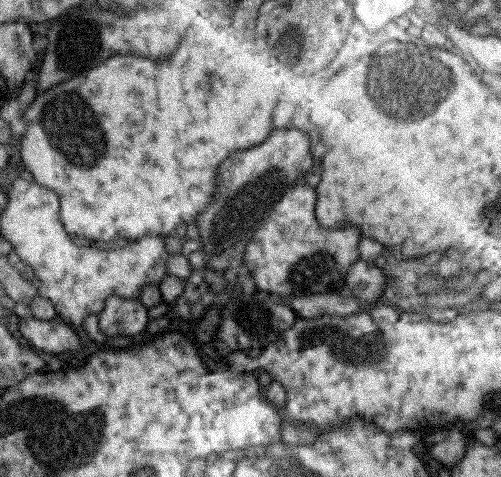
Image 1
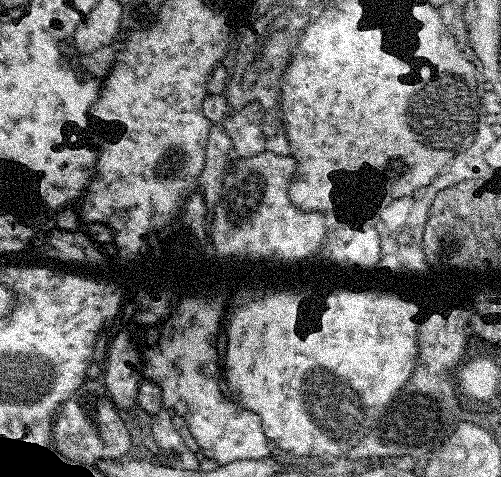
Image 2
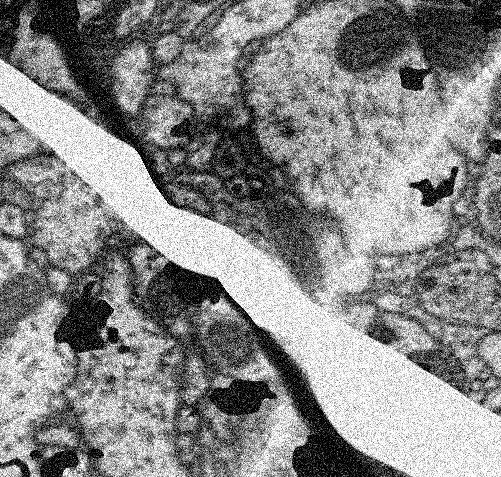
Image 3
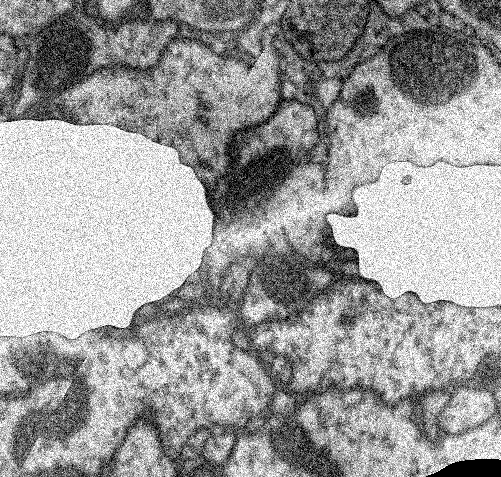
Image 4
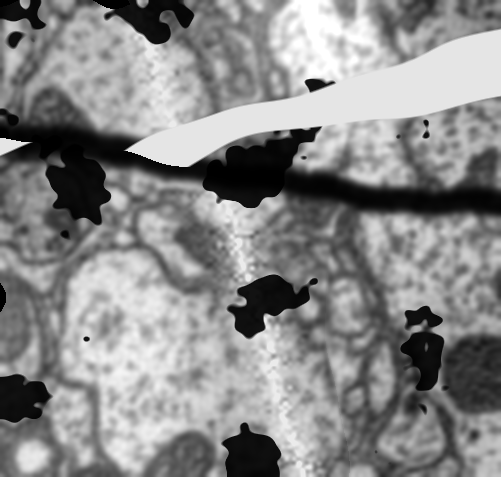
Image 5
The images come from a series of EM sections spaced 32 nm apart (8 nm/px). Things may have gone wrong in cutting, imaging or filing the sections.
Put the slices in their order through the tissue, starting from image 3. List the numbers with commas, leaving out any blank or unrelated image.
3, 4, 2, 5, 1

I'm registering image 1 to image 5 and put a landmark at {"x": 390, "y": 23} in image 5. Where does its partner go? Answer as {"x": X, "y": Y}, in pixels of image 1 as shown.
{"x": 422, "y": 428}

